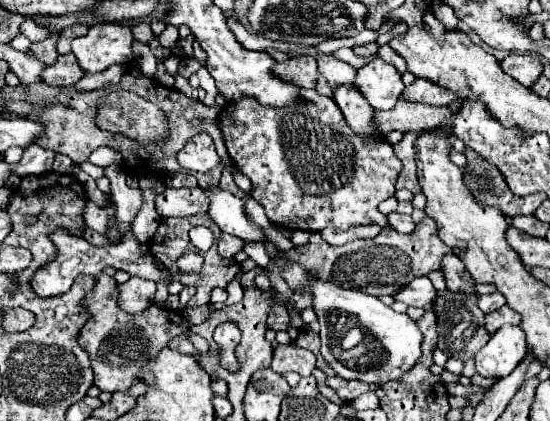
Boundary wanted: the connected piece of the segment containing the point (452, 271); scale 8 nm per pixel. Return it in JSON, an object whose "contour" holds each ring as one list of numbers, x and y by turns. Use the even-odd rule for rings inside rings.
{"contour":[[450,253,448,257,444,257,444,263,440,263,440,271,444,273,448,289,466,291,466,293,474,291,474,281,472,281,470,273,466,271,466,267,458,261,456,255]]}

